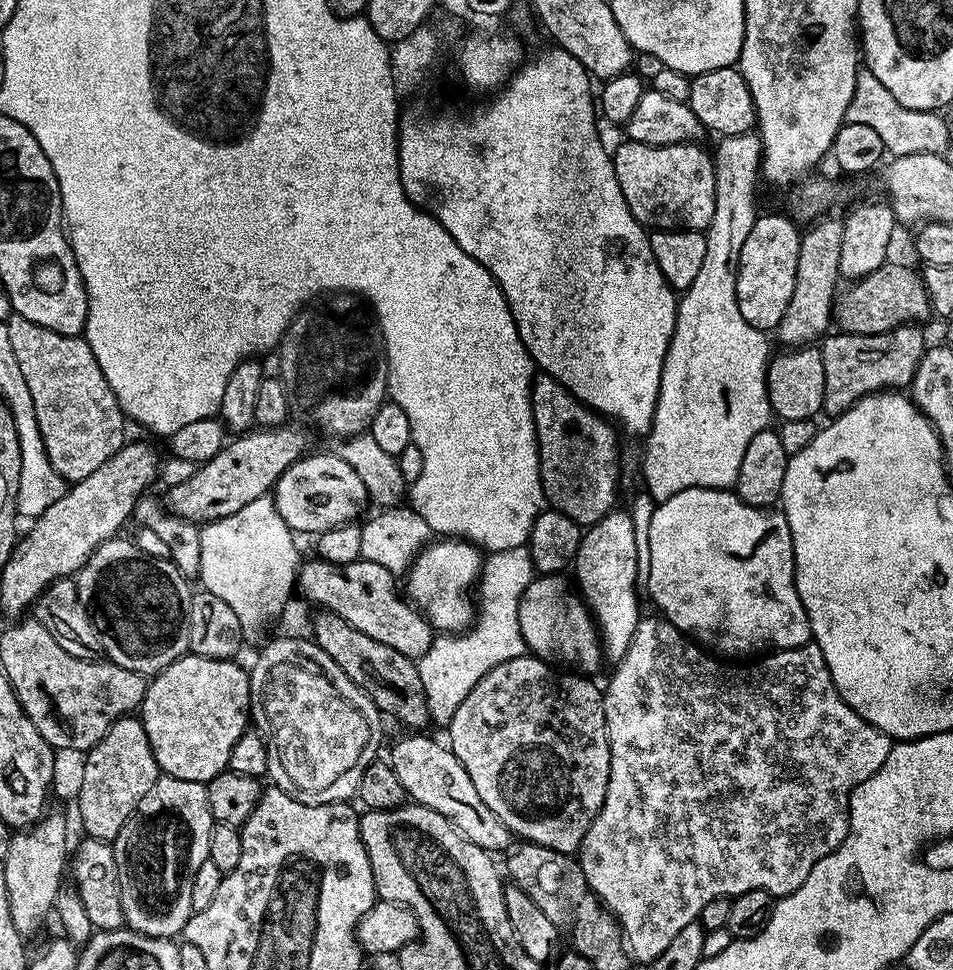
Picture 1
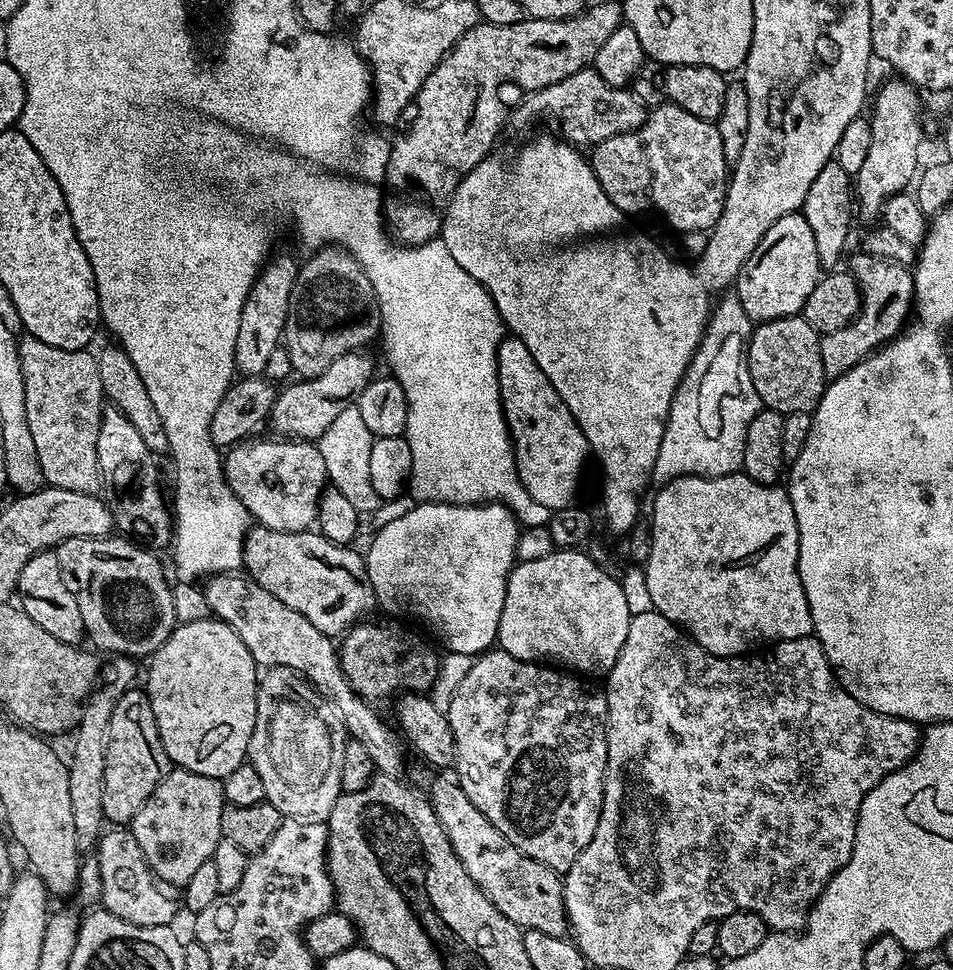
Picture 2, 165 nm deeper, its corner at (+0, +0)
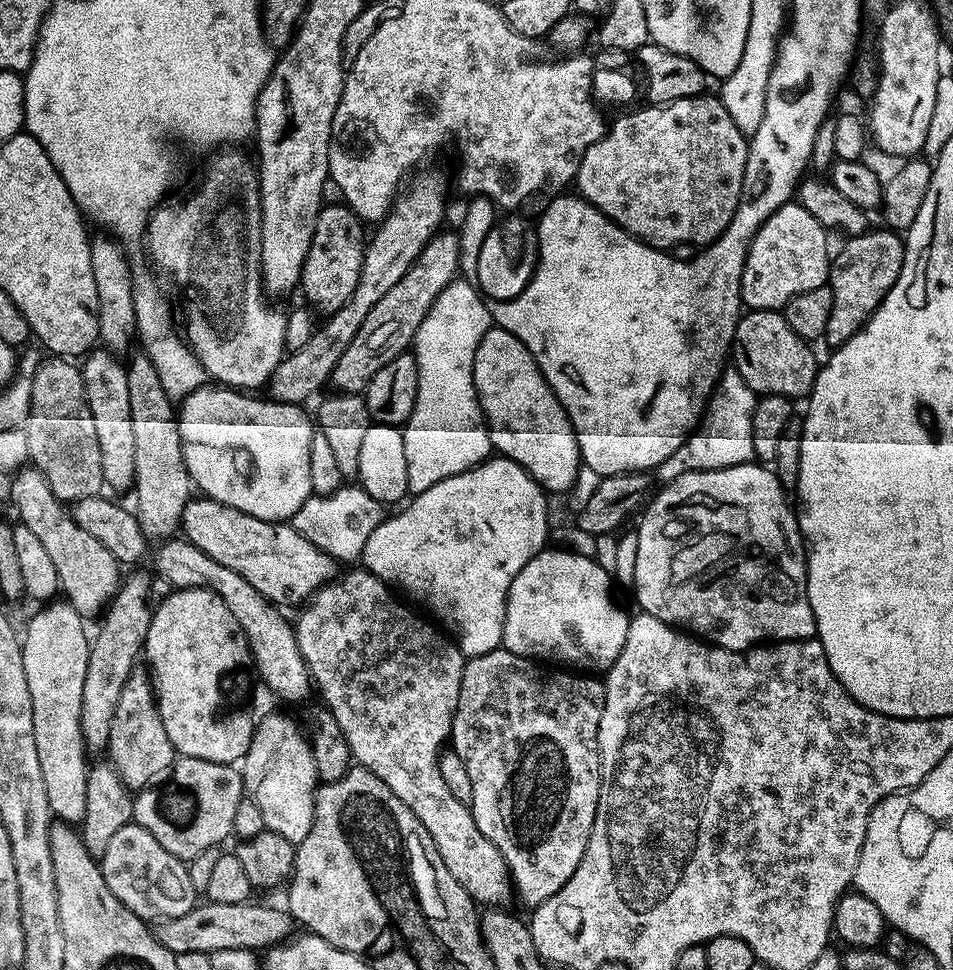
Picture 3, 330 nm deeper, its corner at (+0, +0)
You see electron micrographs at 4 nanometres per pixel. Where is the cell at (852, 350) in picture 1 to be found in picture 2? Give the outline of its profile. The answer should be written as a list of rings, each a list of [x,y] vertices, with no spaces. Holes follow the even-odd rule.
[[[860,250],[852,260],[850,271],[860,286],[860,312],[846,327],[820,337],[822,370],[829,381],[846,374],[846,370],[858,366],[858,362],[872,355],[876,349],[901,335],[914,312],[916,287],[912,281],[914,272],[911,267],[886,258],[874,258],[874,254]]]

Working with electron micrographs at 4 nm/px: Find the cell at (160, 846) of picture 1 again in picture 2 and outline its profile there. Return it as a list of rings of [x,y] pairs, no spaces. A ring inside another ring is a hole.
[[[173,767],[162,782],[158,782],[142,810],[138,810],[133,818],[130,831],[146,858],[148,868],[161,885],[173,884],[176,890],[183,889],[198,866],[212,859],[222,839],[220,827],[225,803],[221,781],[194,774],[185,768]]]

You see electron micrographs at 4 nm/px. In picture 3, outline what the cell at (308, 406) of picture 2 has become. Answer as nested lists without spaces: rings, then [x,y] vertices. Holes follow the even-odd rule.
[[[441,230],[432,237],[432,241],[418,254],[418,258],[398,278],[398,283],[378,302],[374,302],[374,310],[366,314],[366,322],[362,322],[358,334],[354,334],[354,342],[346,347],[345,353],[334,366],[330,379],[331,387],[337,393],[363,393],[368,384],[394,358],[409,351],[415,341],[418,326],[426,318],[430,306],[438,298],[438,294],[451,280],[457,279],[456,272],[462,268],[460,261],[460,238],[455,231]]]

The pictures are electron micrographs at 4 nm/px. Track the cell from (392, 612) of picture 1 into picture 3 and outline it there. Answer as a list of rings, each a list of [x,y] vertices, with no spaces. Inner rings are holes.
[[[207,498],[189,500],[184,511],[182,536],[194,546],[198,546],[202,554],[210,554],[214,562],[222,562],[222,566],[242,574],[242,578],[246,578],[246,582],[250,582],[250,586],[254,586],[258,594],[262,594],[277,606],[303,605],[323,584],[330,583],[338,576],[338,571],[336,572],[338,561],[330,558],[330,554],[318,550],[314,542],[306,542],[306,538],[302,538],[302,534],[298,534],[298,530],[294,530],[291,523],[254,518],[250,514],[242,514],[242,510],[234,510],[217,500]]]

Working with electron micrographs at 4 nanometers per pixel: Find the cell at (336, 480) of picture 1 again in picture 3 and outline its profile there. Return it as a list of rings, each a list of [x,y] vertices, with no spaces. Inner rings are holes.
[[[201,386],[196,388],[190,395],[184,397],[178,404],[178,434],[182,438],[182,454],[186,458],[186,470],[190,474],[193,485],[200,488],[205,497],[209,500],[217,500],[234,510],[242,510],[242,514],[250,514],[254,518],[263,520],[274,520],[277,522],[291,521],[292,515],[306,502],[309,496],[313,495],[310,484],[310,446],[311,438],[314,433],[314,424],[303,412],[304,408],[299,404],[283,404],[282,401],[276,401],[271,398],[259,400],[259,395],[245,394],[243,391],[227,386]]]

